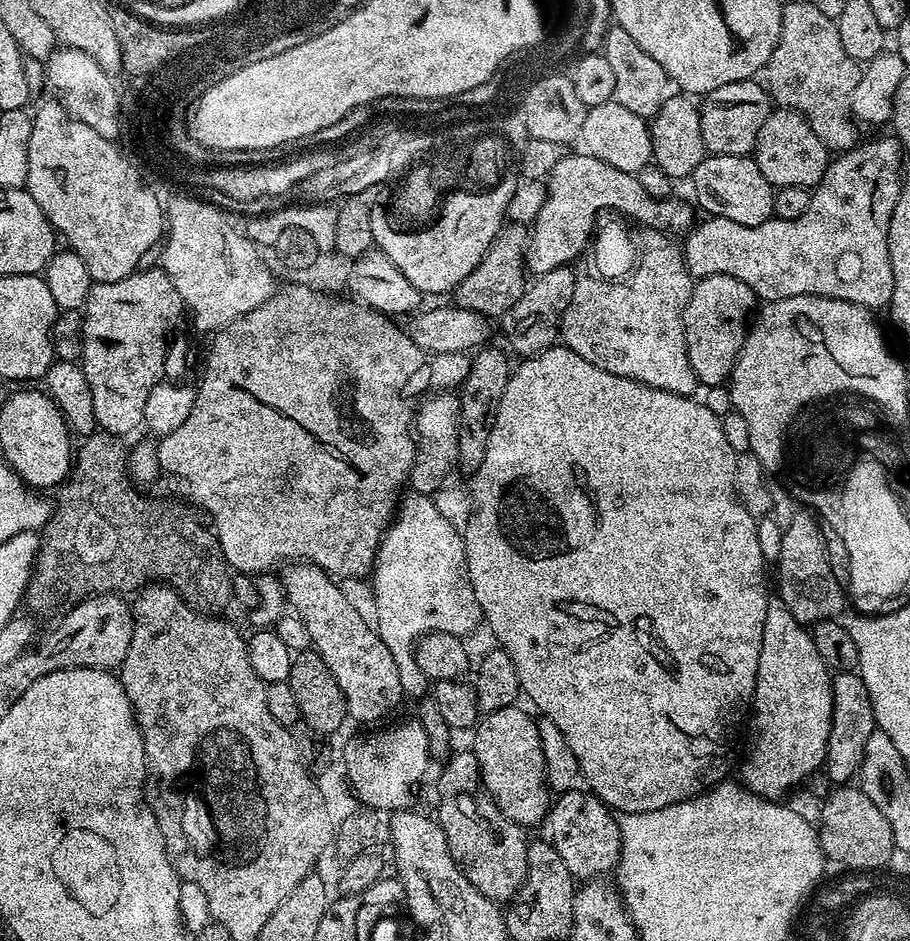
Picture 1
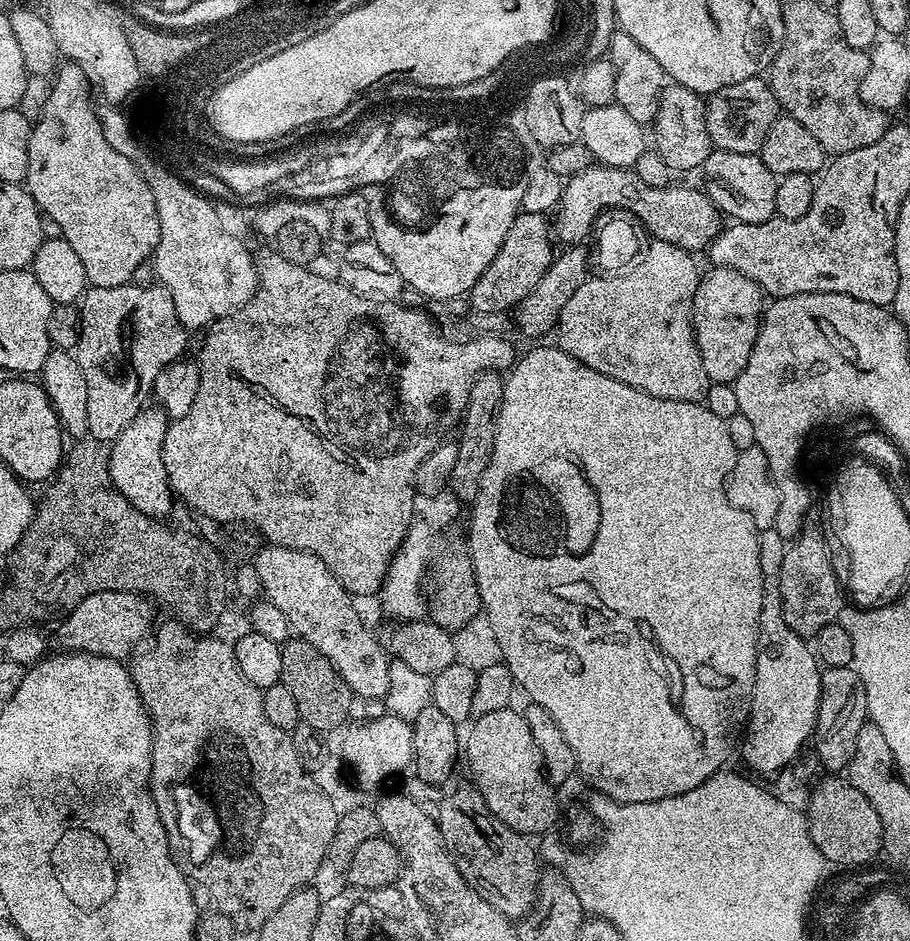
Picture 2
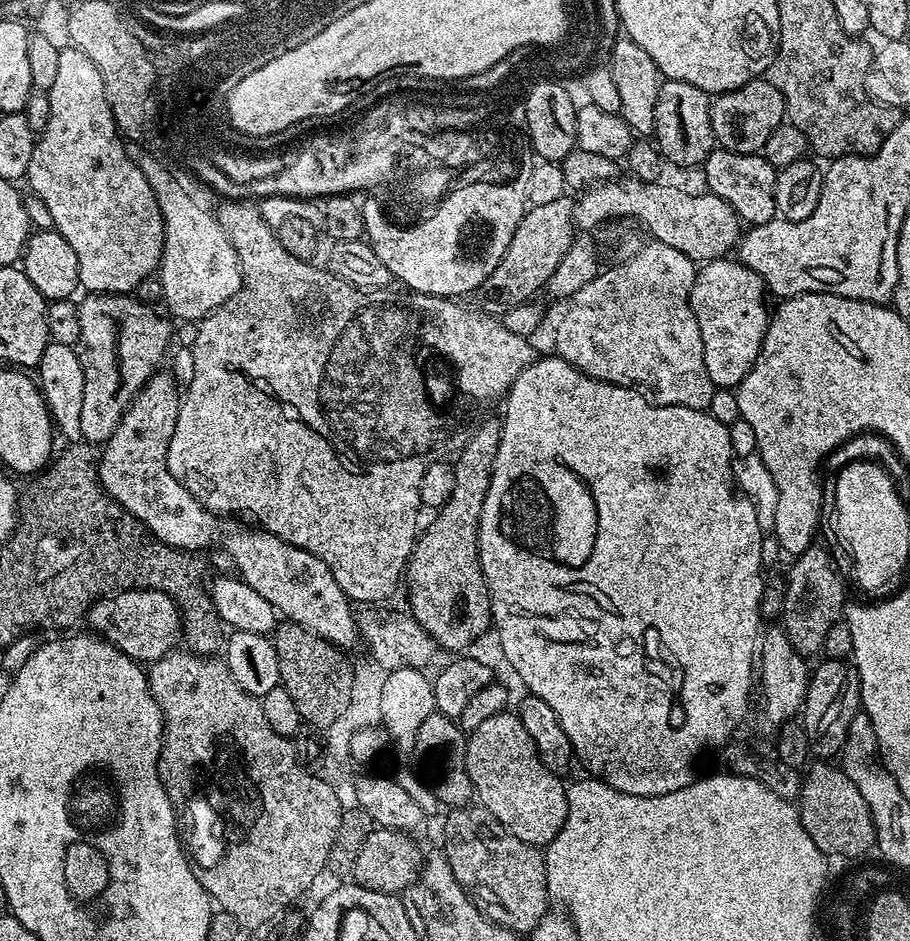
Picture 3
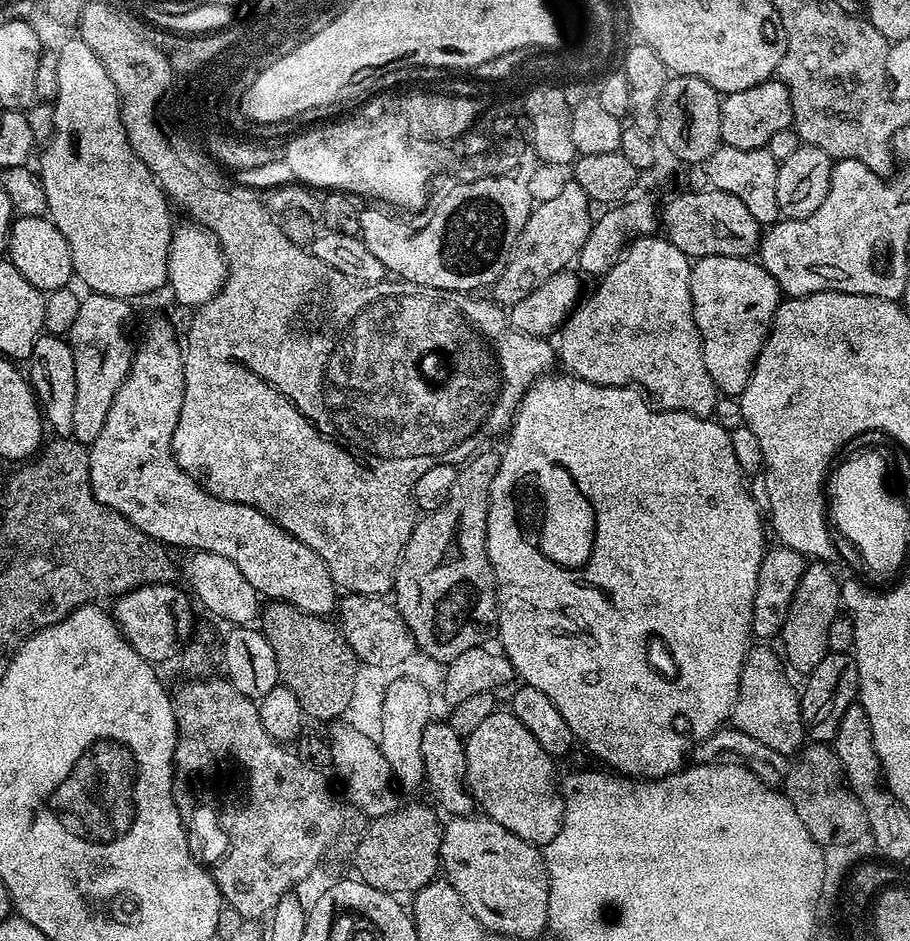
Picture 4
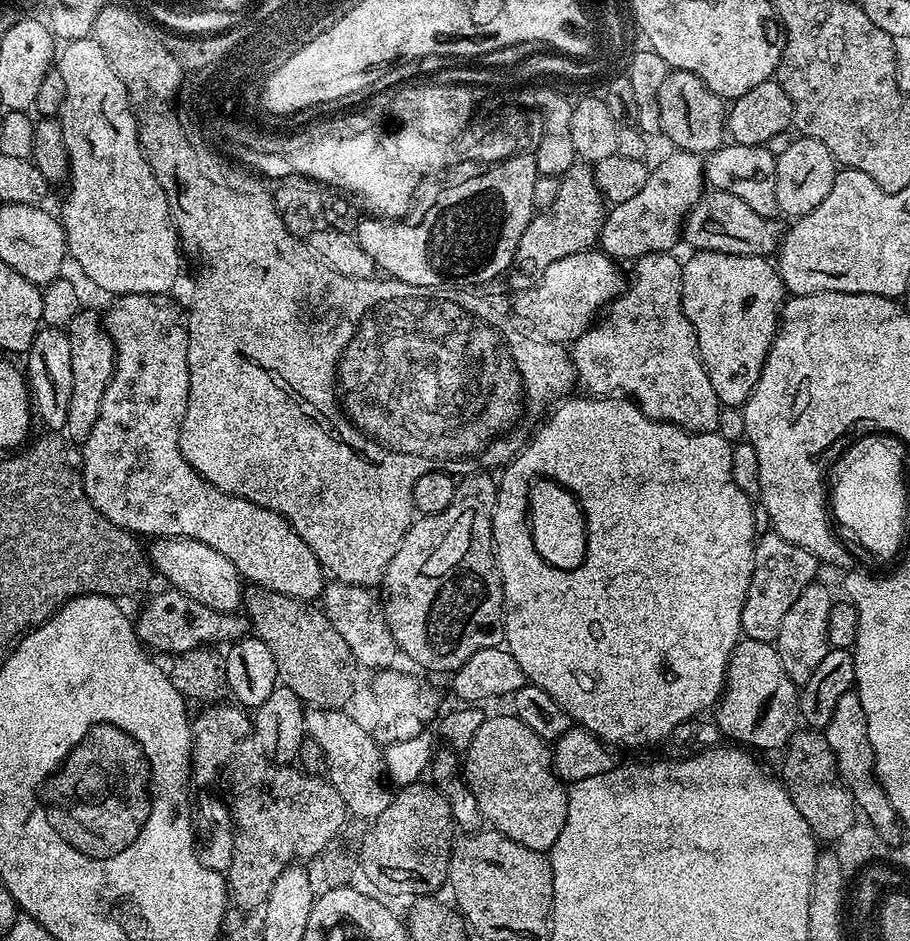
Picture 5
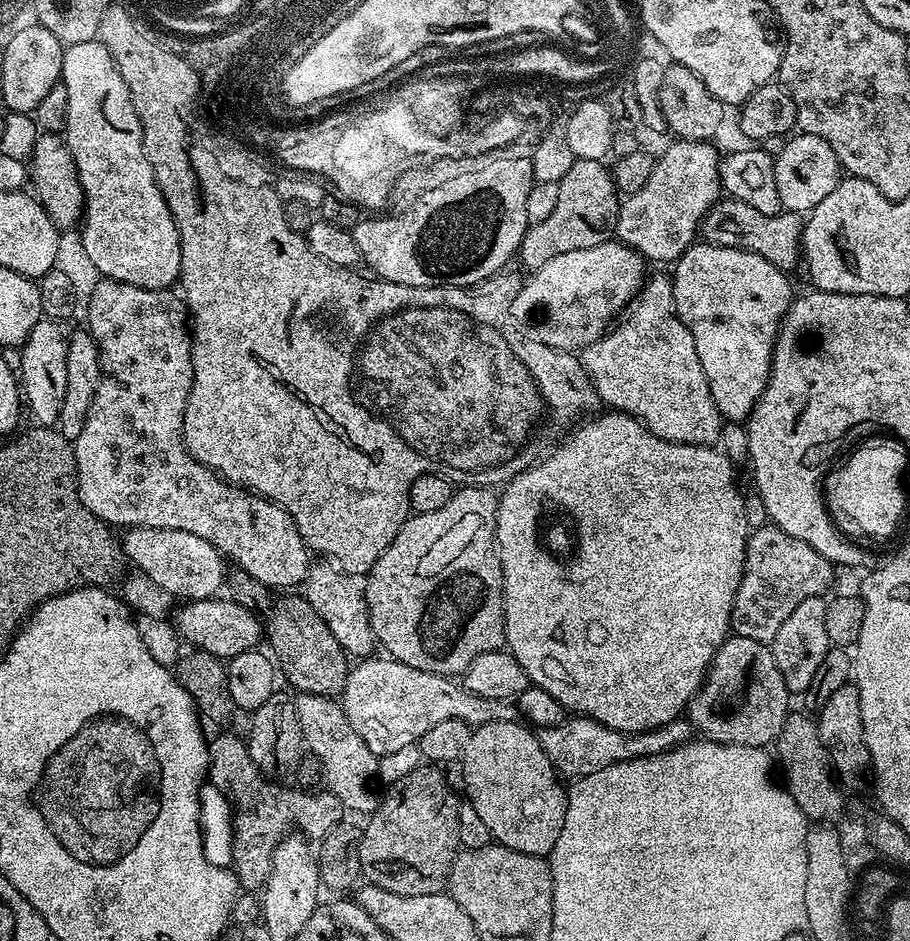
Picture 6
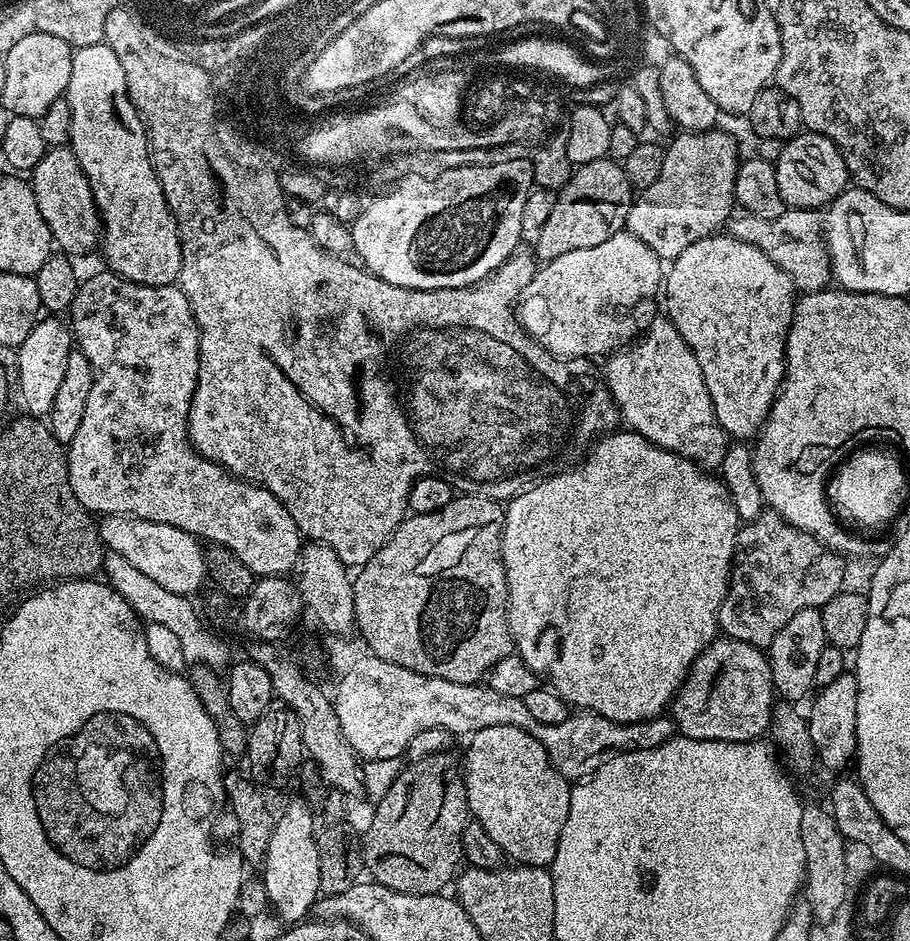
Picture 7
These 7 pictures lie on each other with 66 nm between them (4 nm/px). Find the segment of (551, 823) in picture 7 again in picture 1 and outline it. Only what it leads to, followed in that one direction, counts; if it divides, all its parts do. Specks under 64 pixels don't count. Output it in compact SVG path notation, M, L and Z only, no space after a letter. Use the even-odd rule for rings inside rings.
M513 706L487 713L471 733L473 736L472 744L470 744L470 750L478 758L480 781L484 783L484 788L492 795L492 800L498 806L498 810L502 810L506 818L510 818L521 826L543 825L550 811L550 789L547 780L544 779L542 742L538 738L538 726L533 713L528 712L523 712L520 706Z

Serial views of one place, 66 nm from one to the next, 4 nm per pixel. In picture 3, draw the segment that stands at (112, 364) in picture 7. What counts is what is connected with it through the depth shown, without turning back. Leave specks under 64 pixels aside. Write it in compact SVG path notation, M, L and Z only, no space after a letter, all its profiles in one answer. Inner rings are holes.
M167 371L158 372L149 375L145 380L128 409L120 417L112 437L102 445L102 451L98 456L100 484L106 490L108 497L115 504L123 506L130 514L134 514L134 518L138 518L145 529L163 544L197 554L203 553L205 551L203 548L223 549L232 559L240 578L244 579L251 588L258 590L258 594L262 594L262 598L266 598L266 602L270 602L270 606L274 606L285 621L309 628L314 634L330 641L341 650L354 647L360 640L358 620L354 612L352 616L354 604L342 592L338 582L334 582L326 562L259 527L247 528L246 525L236 521L239 519L225 518L223 515L211 512L182 486L182 482L178 482L178 478L174 478L174 474L170 474L168 447L170 438L174 438L174 422L178 422L181 393L176 392L178 384Z

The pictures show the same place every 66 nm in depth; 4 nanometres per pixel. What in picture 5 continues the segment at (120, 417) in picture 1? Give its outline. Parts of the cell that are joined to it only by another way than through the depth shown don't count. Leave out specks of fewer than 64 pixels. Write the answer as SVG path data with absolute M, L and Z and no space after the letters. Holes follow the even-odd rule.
M81 310L67 329L70 338L70 370L74 373L74 386L70 386L70 410L66 414L66 426L63 431L73 444L83 445L98 422L98 410L106 394L106 386L112 381L116 369L116 347L104 329L101 313Z

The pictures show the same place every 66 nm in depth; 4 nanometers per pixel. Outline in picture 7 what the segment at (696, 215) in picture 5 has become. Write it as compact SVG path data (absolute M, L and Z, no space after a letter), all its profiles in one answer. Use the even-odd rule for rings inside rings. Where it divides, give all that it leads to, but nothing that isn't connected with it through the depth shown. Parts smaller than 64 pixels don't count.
M788 208L778 218L758 218L743 210L733 211L726 223L727 235L735 240L758 246L774 266L791 278L801 293L825 291L833 283L832 263L824 241L824 225L819 211L811 208Z

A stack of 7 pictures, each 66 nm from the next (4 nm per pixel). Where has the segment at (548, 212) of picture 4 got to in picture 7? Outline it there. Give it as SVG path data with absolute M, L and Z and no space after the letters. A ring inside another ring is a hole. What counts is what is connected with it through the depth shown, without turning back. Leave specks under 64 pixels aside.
M605 158L579 165L564 187L557 191L554 210L534 241L537 261L547 262L570 250L599 246L601 242L606 242L606 238L625 231L633 199L633 186L615 159Z

